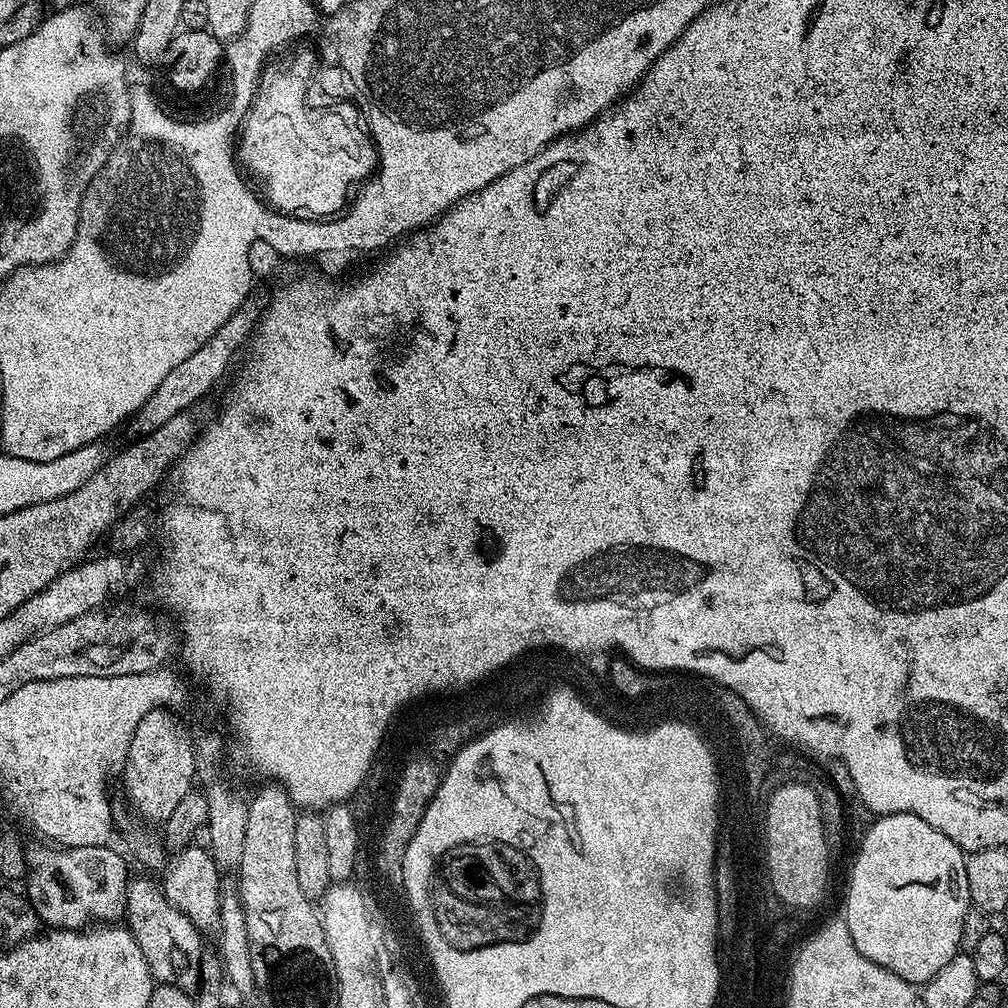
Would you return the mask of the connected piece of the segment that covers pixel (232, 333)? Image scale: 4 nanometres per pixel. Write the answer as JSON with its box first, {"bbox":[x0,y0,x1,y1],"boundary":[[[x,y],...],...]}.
{"bbox":[134,306,261,437],"boundary":[[[241,306],[217,330],[214,338],[210,338],[198,350],[194,350],[194,354],[190,354],[190,358],[186,358],[186,362],[174,366],[174,370],[170,370],[170,374],[166,374],[166,378],[158,385],[158,390],[154,390],[154,394],[150,394],[150,398],[146,398],[144,405],[136,412],[134,423],[136,423],[135,435],[137,437],[150,435],[154,430],[158,430],[158,426],[166,426],[166,422],[170,422],[170,418],[174,418],[174,414],[192,407],[193,404],[201,403],[205,399],[204,395],[223,378],[224,371],[231,366],[232,359],[236,356],[236,351],[247,340],[249,343],[259,321],[261,309],[248,307]]]}

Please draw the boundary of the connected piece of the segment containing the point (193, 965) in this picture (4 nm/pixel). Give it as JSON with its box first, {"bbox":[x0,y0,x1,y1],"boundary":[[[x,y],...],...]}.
{"bbox":[126,878,202,993],"boundary":[[[146,878],[131,879],[128,883],[126,924],[138,946],[156,984],[172,984],[181,992],[195,993],[201,984],[200,962],[202,934],[165,898],[161,887]]]}

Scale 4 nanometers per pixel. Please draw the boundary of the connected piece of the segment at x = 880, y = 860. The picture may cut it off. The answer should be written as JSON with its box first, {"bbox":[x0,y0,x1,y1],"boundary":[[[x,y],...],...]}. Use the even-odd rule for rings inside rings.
{"bbox":[842,812,970,986],"boundary":[[[909,812],[890,814],[873,821],[852,864],[842,919],[848,926],[854,946],[858,946],[860,953],[870,958],[870,962],[898,974],[898,978],[907,984],[922,986],[961,951],[963,919],[970,909],[964,865],[966,853],[950,842],[946,834],[934,830],[930,822],[922,822],[922,818]]]}

